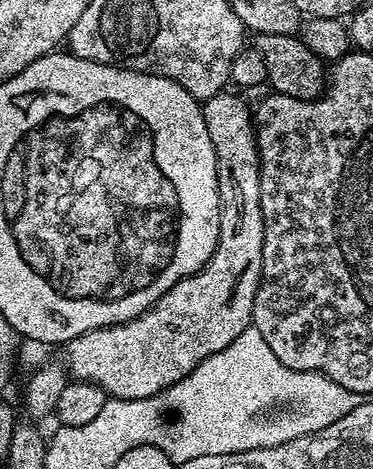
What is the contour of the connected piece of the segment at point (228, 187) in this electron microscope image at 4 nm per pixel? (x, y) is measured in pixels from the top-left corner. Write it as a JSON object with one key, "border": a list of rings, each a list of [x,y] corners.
{"border":[[[222,90],[218,96],[201,104],[201,113],[207,122],[207,134],[211,134],[211,146],[215,146],[217,159],[217,189],[221,192],[221,217],[219,218],[219,238],[211,258],[193,276],[183,278],[167,290],[141,315],[125,324],[112,324],[106,328],[87,330],[64,345],[64,367],[74,381],[86,380],[99,386],[106,397],[114,400],[138,400],[151,398],[175,382],[187,378],[199,362],[219,354],[243,330],[251,327],[255,294],[261,281],[263,270],[263,238],[265,223],[261,214],[261,158],[257,155],[257,134],[255,116],[243,101],[232,96],[229,90]]]}

